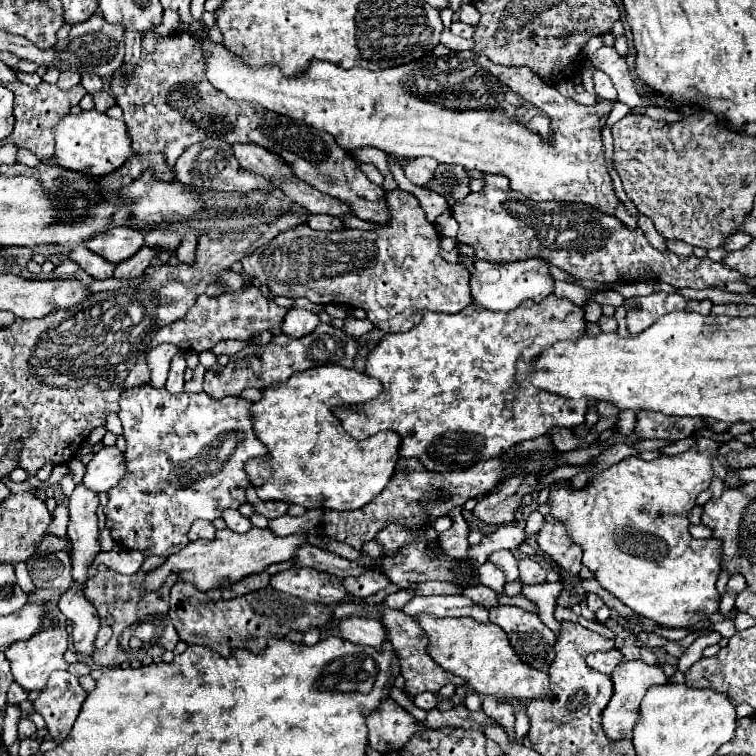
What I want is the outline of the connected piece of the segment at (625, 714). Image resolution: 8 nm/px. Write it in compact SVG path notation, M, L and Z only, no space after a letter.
M625 661L611 673L611 681L613 681L613 697L603 711L603 731L611 741L631 739L631 731L637 725L639 705L641 705L645 691L651 685L667 683L667 677L659 665L645 665L643 661Z

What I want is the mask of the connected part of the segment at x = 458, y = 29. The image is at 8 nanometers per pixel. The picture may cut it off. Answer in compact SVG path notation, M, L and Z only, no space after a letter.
M455 21L455 23L451 25L451 33L453 33L453 35L459 35L459 37L465 37L465 39L473 37L473 31L475 31L475 27L471 27L471 25L463 23L463 21Z

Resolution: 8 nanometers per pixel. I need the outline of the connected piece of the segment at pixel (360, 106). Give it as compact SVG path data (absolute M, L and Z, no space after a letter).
M181 21L177 31L189 33L201 45L207 81L231 101L259 103L263 109L277 115L301 119L315 129L331 133L345 151L375 147L395 157L433 157L439 163L459 163L467 169L509 177L511 189L529 199L587 203L613 215L617 195L607 173L595 107L585 107L563 97L529 67L497 65L475 51L453 51L439 43L429 55L383 71L369 71L363 67L341 69L329 61L313 61L307 71L287 79L281 69L273 65L249 67L237 53L211 41L205 29L193 29L189 23Z

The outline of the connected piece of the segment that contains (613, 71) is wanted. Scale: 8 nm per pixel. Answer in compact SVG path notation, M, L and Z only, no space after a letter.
M601 47L597 49L593 55L591 55L591 63L605 71L615 89L617 89L617 101L629 105L629 107L647 107L651 105L651 93L649 91L637 91L635 85L633 85L633 79L629 75L629 69L627 69L627 63L625 63L625 57L617 53L615 47Z

